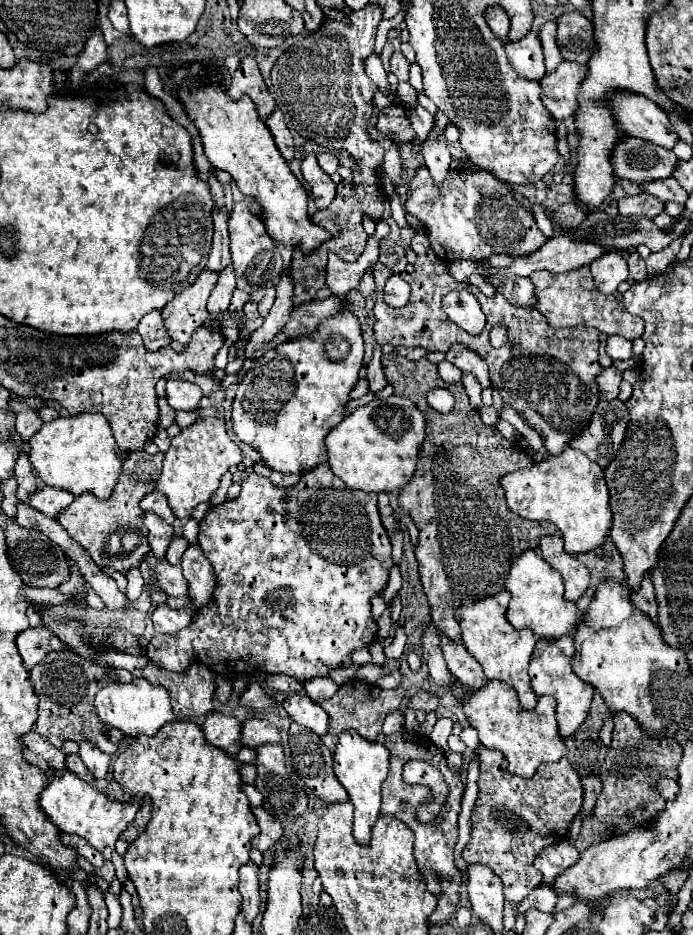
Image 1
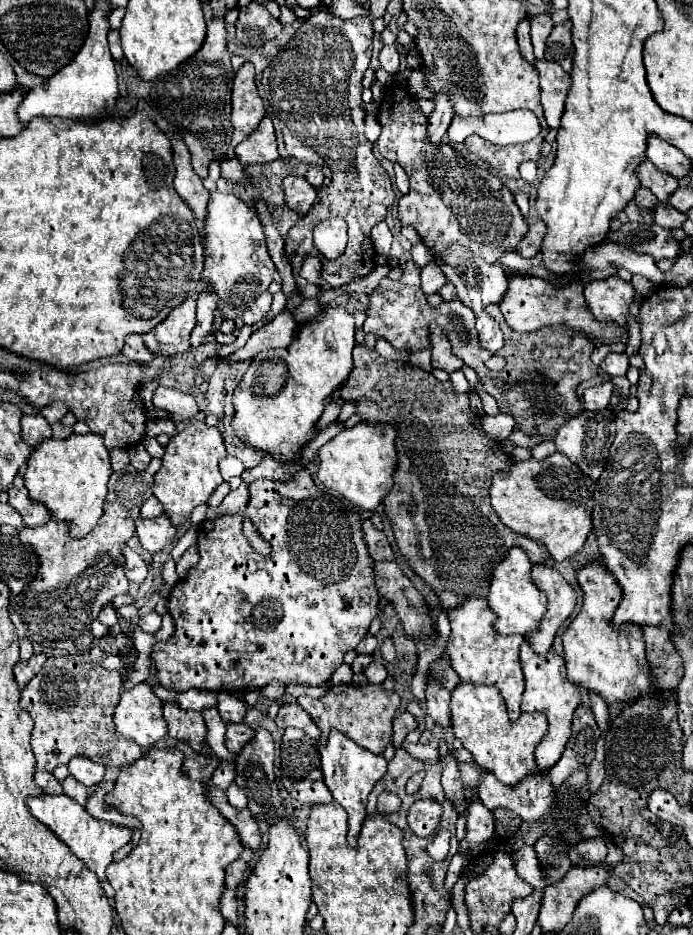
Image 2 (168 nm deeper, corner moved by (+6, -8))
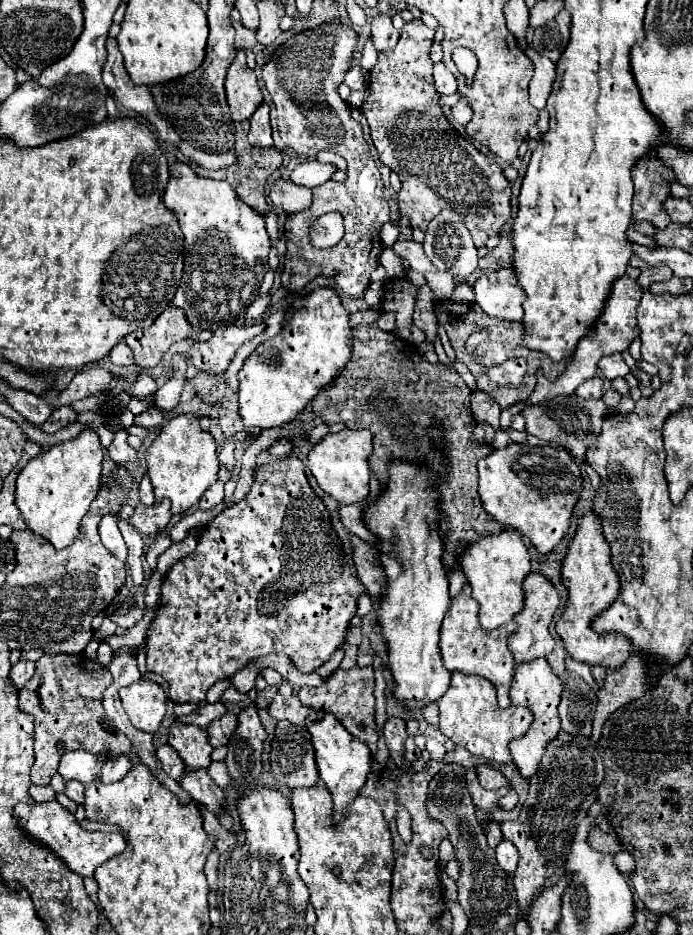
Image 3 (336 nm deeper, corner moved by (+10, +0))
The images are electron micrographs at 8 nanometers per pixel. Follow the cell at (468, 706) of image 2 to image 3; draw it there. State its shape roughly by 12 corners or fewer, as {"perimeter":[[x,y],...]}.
{"perimeter":[[452,672],[440,730],[472,756],[512,762],[534,720],[494,684]]}

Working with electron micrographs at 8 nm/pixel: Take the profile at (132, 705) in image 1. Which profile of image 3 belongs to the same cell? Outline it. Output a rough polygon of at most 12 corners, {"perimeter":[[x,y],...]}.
{"perimeter":[[152,680],[120,690],[134,728],[154,734],[166,714],[168,696]]}

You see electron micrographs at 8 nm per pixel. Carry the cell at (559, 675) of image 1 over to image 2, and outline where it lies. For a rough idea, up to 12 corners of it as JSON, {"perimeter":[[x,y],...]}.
{"perimeter":[[520,648],[522,712],[542,712],[548,732],[534,752],[546,772],[560,760],[580,692],[564,658]]}

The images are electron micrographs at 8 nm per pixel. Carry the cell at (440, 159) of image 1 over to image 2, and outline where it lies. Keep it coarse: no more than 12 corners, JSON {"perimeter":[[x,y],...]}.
{"perimeter":[[442,92],[434,94],[436,110],[430,114],[428,138],[440,144],[454,108]]}

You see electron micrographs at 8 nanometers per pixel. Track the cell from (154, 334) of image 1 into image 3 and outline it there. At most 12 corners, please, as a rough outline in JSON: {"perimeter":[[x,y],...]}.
{"perimeter":[[120,340],[110,350],[110,360],[118,366],[134,364],[134,354]]}

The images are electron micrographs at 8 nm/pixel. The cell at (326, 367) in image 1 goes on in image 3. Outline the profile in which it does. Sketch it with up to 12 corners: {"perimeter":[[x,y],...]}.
{"perimeter":[[330,288],[296,300],[238,372],[246,426],[294,420],[352,356]]}

